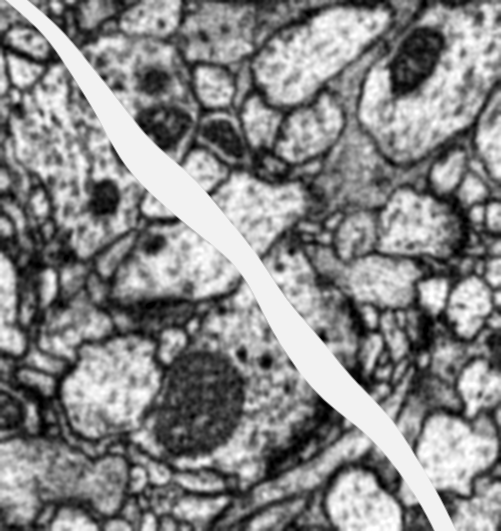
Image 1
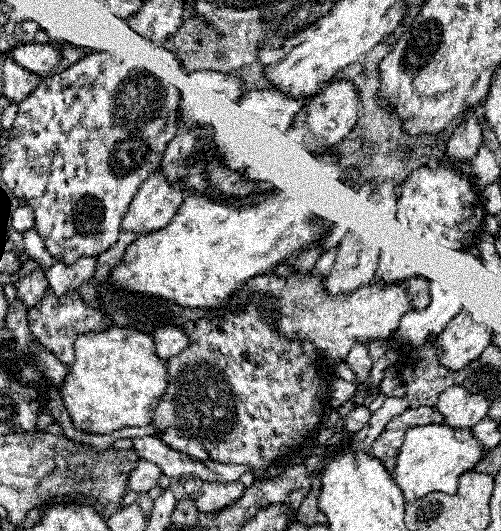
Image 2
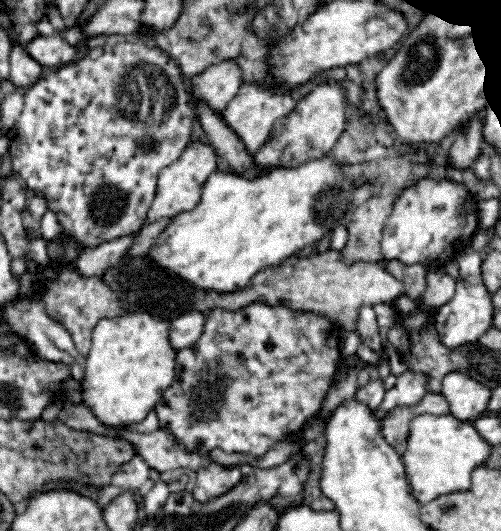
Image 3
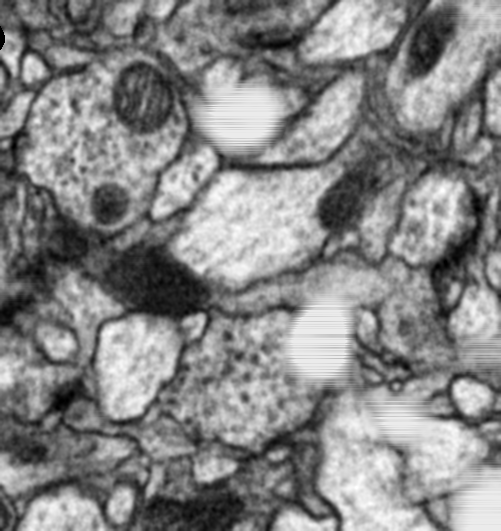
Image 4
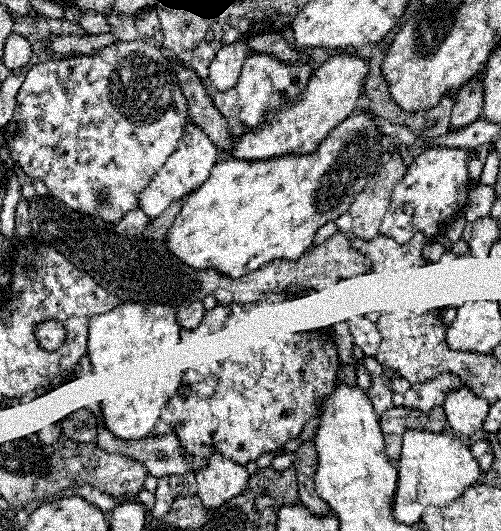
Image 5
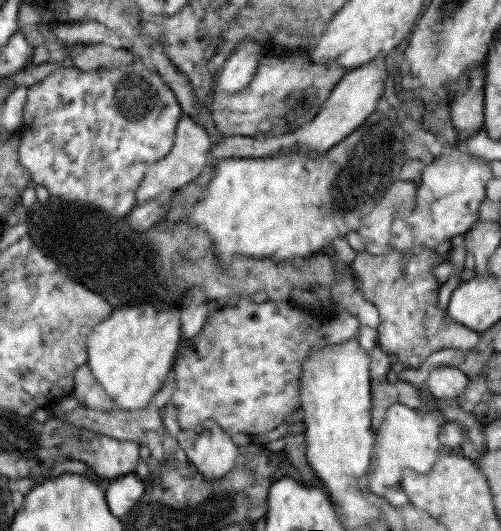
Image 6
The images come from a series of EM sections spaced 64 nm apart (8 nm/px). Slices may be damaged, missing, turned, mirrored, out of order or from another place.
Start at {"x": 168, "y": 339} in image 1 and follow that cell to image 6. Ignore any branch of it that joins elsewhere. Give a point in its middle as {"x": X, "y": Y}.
{"x": 194, "y": 307}

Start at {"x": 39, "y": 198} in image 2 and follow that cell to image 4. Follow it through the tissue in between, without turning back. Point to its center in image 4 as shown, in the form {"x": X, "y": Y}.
{"x": 97, "y": 136}

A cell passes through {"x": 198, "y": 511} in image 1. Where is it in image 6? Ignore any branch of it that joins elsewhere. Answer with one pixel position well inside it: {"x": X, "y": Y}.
{"x": 212, "y": 450}

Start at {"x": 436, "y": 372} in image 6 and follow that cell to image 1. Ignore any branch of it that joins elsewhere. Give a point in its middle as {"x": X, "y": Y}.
{"x": 482, "y": 388}

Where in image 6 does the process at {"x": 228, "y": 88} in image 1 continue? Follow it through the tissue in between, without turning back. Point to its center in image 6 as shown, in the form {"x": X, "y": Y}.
{"x": 240, "y": 72}

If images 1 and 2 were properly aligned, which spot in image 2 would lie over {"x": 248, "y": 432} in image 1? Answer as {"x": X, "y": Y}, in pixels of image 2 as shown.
{"x": 255, "y": 434}

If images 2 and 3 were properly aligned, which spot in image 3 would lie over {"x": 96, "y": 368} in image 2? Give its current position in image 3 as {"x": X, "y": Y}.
{"x": 110, "y": 357}

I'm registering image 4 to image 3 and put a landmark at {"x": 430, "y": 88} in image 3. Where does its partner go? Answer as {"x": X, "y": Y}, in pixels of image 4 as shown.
{"x": 427, "y": 81}

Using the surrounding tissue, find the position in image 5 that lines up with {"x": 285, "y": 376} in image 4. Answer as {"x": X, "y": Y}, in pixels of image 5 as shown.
{"x": 291, "y": 384}

